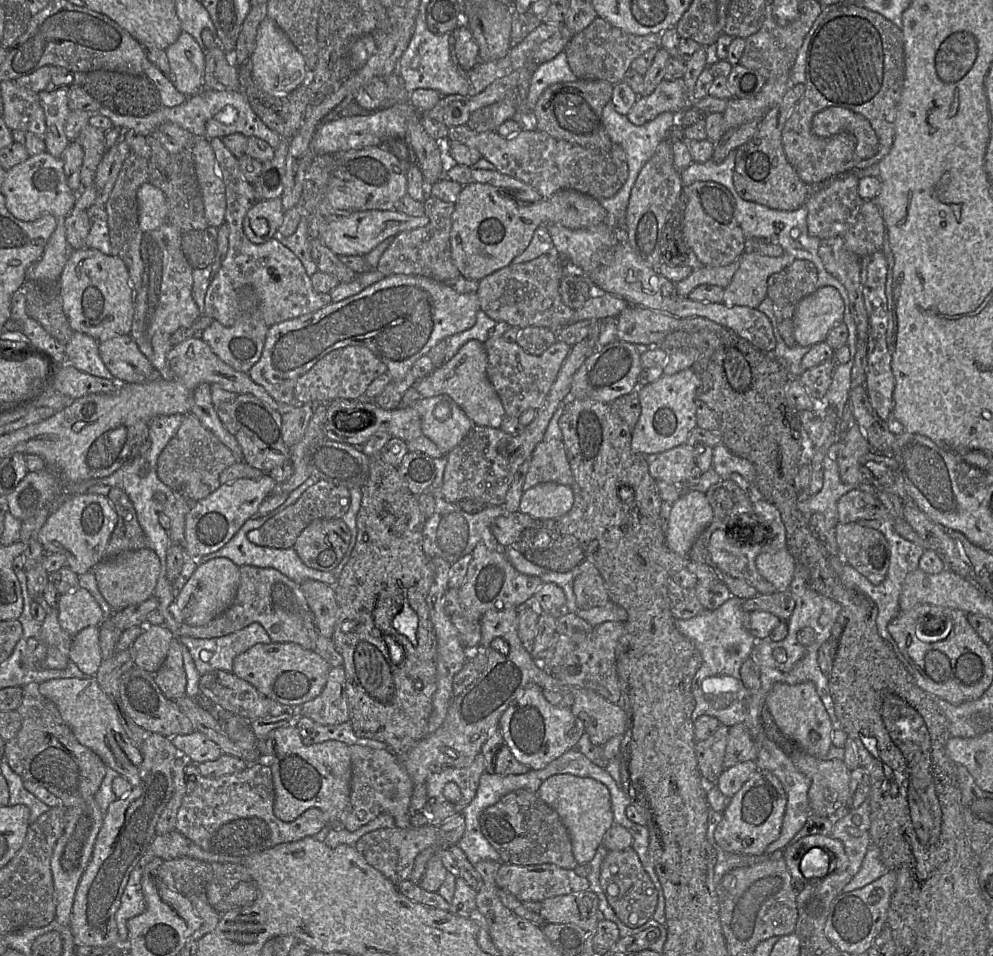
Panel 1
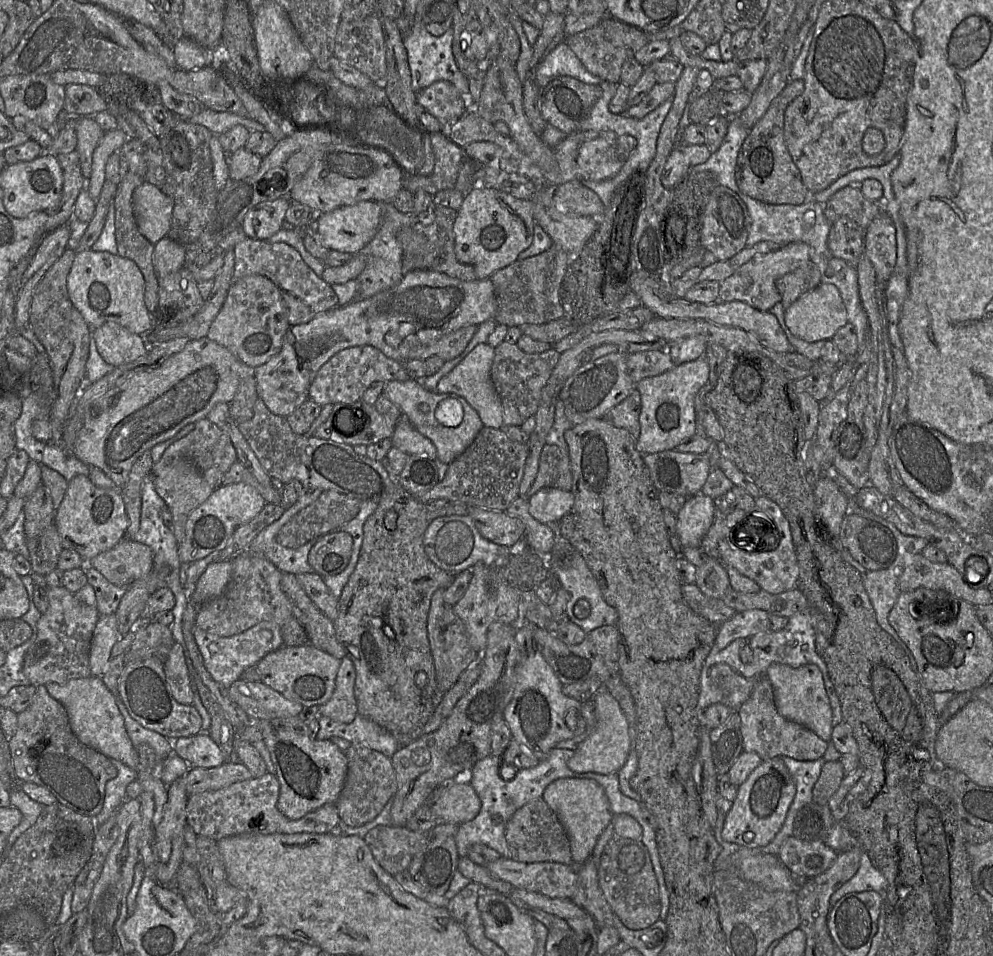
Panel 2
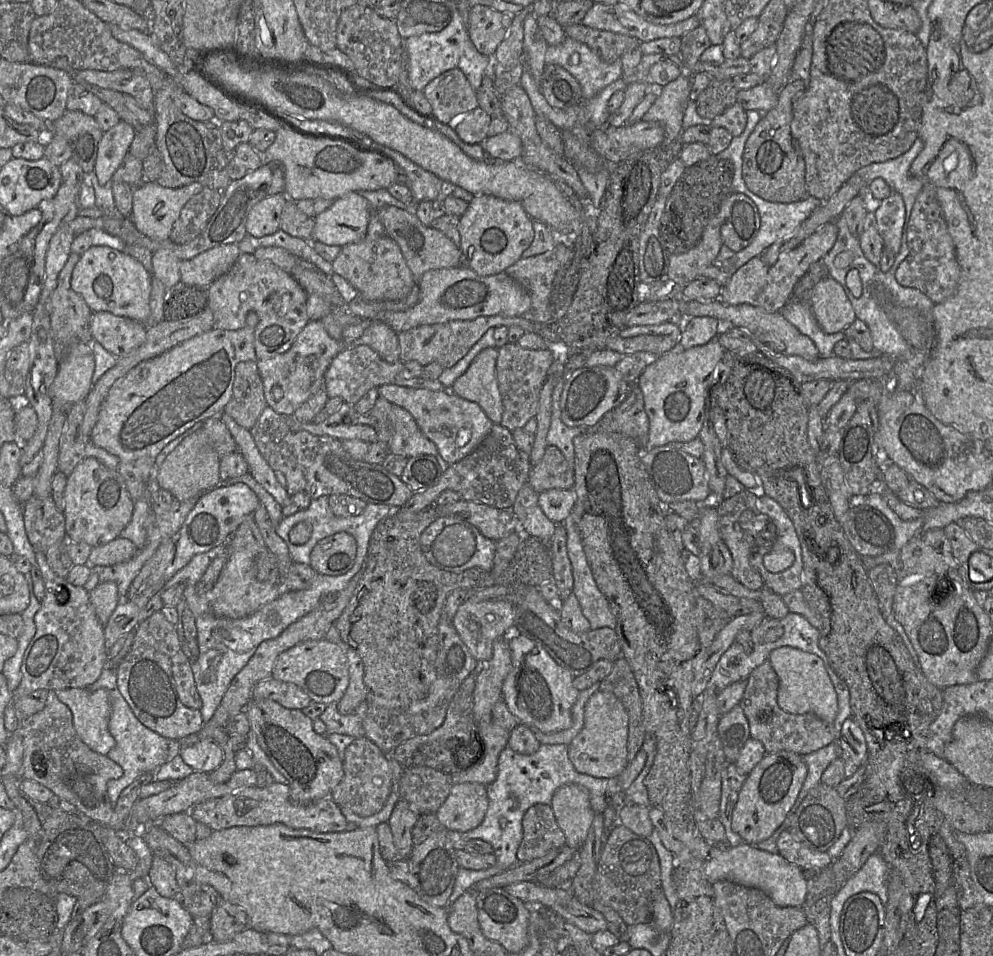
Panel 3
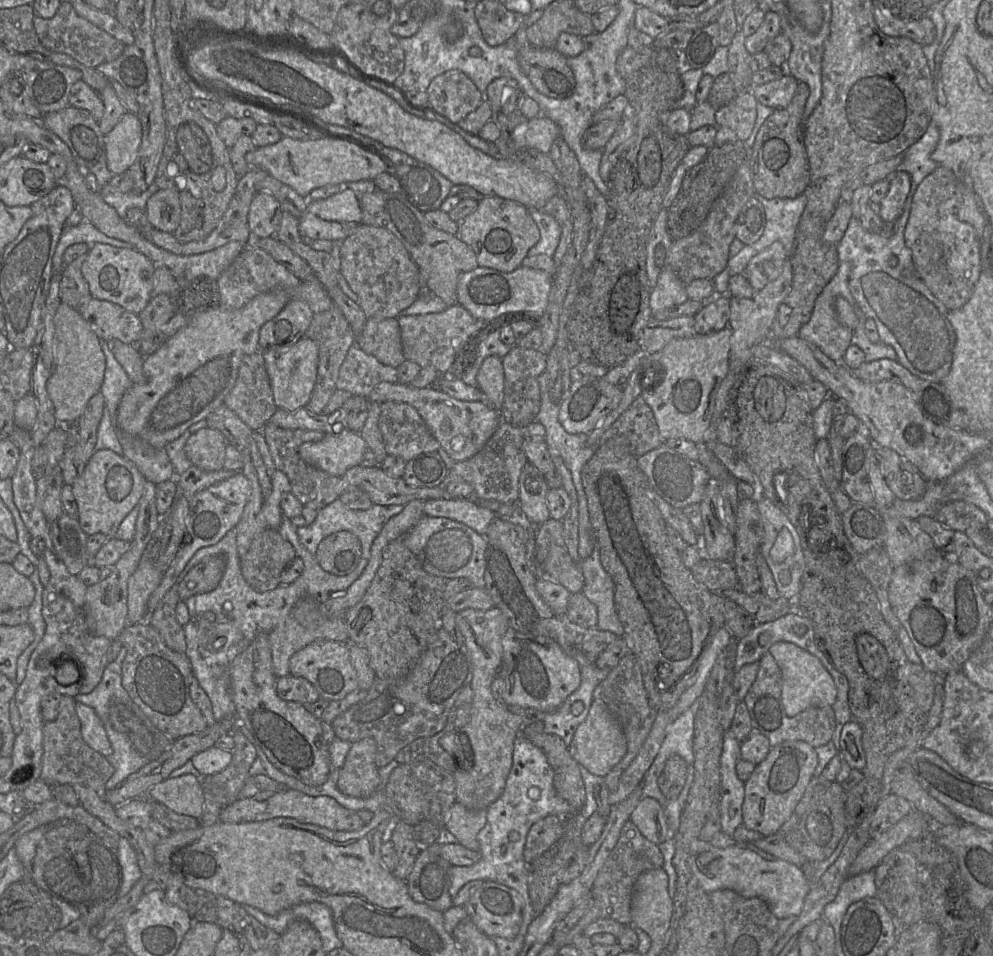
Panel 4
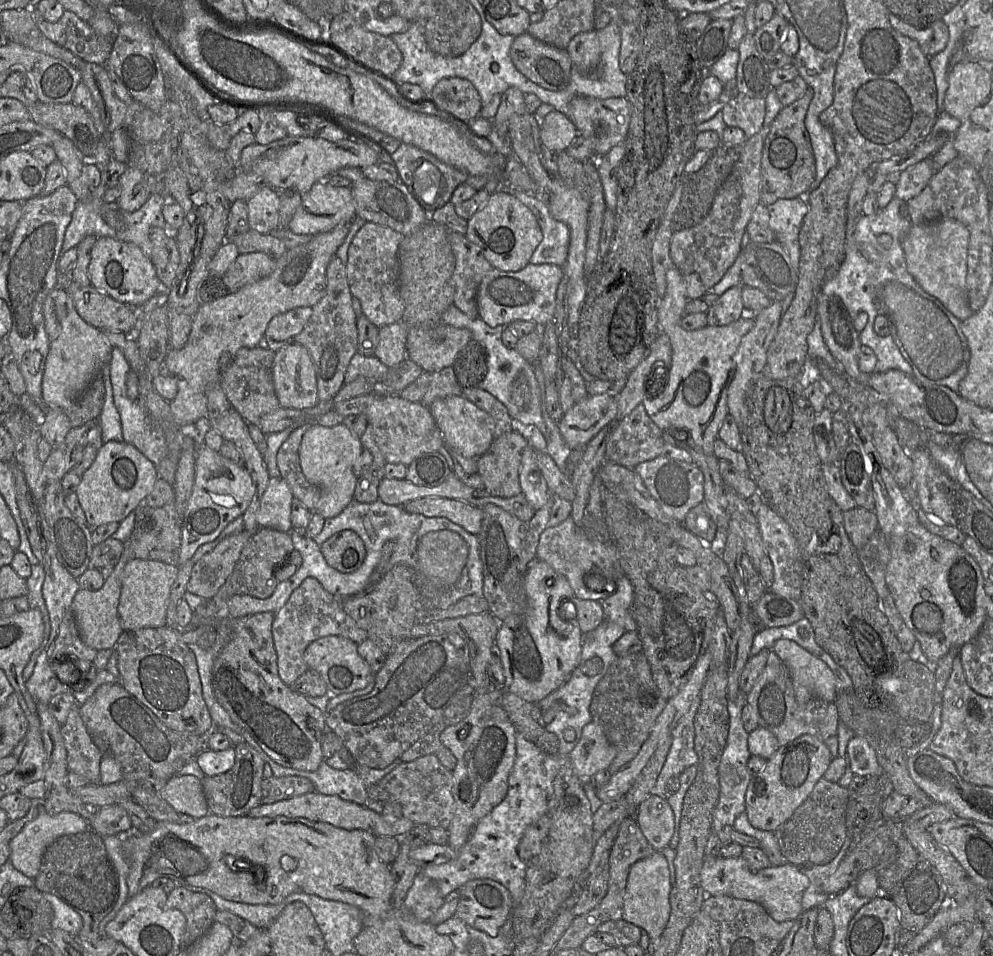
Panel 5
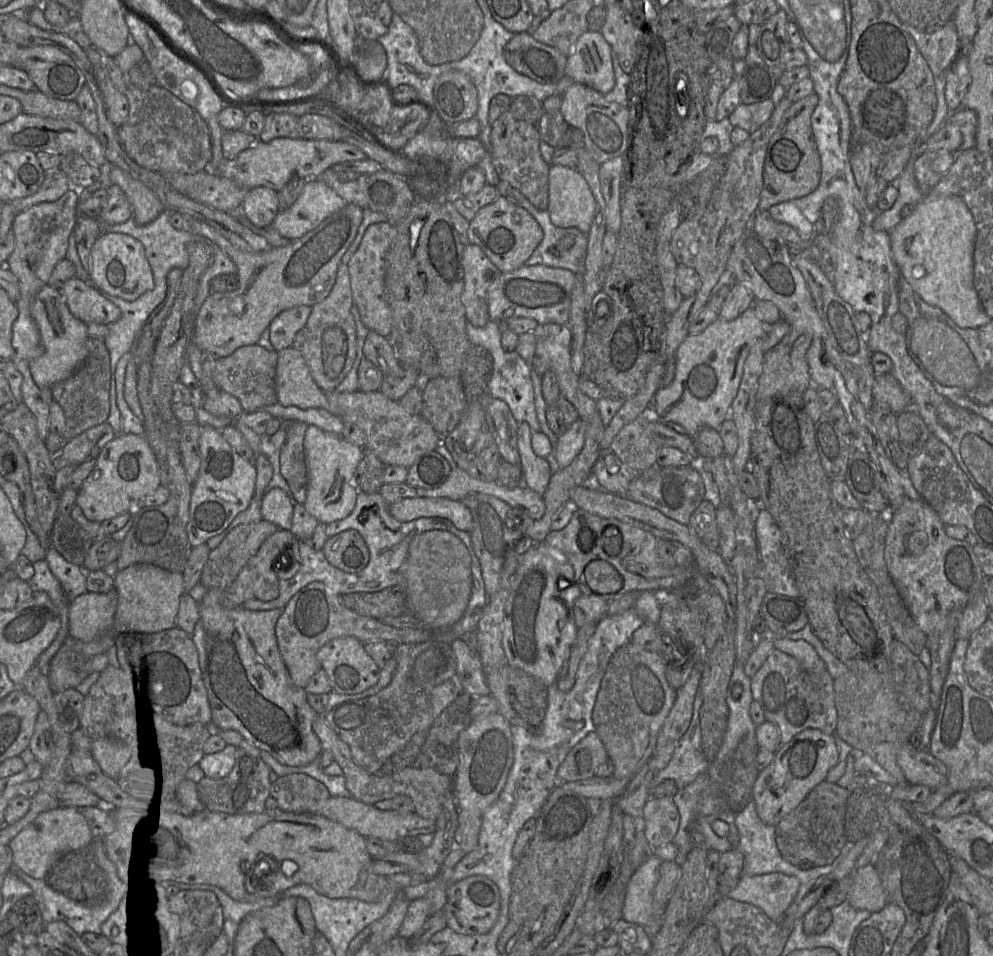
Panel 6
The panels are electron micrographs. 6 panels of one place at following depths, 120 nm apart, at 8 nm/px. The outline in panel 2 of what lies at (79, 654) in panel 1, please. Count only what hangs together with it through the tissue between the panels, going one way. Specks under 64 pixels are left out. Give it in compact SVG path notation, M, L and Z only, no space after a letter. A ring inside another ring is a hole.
M115 614L100 615L93 632L89 665L91 676L102 677L111 659L111 650L121 639Z

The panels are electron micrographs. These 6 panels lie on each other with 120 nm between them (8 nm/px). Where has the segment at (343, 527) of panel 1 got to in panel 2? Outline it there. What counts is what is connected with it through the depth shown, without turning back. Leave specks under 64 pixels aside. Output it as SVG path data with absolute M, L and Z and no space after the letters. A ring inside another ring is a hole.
M332 531L319 537L308 554L308 563L322 577L343 571L351 557L352 536L344 531Z

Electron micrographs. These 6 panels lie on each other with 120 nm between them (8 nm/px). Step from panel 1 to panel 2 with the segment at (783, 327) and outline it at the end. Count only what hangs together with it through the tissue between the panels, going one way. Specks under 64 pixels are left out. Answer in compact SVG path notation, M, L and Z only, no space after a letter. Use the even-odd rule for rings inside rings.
M808 261L775 281L781 295L780 303L787 310L800 296L821 284L821 274L816 264Z

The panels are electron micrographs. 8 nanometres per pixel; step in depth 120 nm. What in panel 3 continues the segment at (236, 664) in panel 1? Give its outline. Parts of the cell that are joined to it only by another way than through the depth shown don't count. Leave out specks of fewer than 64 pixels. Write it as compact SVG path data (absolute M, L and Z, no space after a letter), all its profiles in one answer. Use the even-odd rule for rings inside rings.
M323 638L300 643L276 659L272 677L296 684L312 700L325 705L336 704L344 695L349 684L349 663L342 645Z

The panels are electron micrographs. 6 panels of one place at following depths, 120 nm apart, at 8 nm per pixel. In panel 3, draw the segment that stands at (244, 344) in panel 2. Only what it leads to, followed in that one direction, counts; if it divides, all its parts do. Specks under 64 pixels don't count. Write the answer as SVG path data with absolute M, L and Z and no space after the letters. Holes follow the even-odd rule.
M240 253L238 259L233 264L233 266L222 276L220 276L218 279L216 279L213 283L211 283L208 286L209 295L208 295L208 307L213 312L213 329L220 329L220 330L238 330L245 326L246 324L246 316L250 311L255 312L259 317L259 322L255 328L254 332L254 350L255 350L255 356L256 360L266 360L269 358L272 358L274 356L277 356L279 354L282 354L286 352L293 342L295 341L298 334L301 332L301 330L305 327L305 325L311 321L308 318L307 315L307 292L302 288L302 286L298 283L298 281L291 276L289 273L283 271L278 266L273 264L272 262L268 260L260 260L257 259L253 254L250 253Z

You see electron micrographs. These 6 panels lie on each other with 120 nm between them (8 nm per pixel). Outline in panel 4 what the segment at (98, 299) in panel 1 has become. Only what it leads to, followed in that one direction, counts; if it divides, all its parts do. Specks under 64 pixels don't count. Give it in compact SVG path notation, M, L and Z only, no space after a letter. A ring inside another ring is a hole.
M95 243L90 246L81 272L88 283L92 297L117 304L138 315L151 299L150 296L154 289L155 267L150 259L135 249Z

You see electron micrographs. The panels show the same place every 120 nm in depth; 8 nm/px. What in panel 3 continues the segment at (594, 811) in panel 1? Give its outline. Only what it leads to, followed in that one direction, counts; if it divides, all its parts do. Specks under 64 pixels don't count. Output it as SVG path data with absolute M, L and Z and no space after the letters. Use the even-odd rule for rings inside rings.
M565 784L553 794L550 804L556 821L565 835L566 845L577 851L583 846L596 813L590 805L588 790L576 784Z

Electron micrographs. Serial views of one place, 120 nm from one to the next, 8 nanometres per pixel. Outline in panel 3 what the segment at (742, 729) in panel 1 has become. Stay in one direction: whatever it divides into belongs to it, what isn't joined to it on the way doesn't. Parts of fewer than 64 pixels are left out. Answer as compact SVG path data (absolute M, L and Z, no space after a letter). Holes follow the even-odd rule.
M768 660L755 668L747 678L746 688L739 706L748 720L750 738L760 741L767 754L789 751L800 756L805 756L834 742L833 723L825 722L813 713L791 714L782 710L777 703L778 687L778 676Z

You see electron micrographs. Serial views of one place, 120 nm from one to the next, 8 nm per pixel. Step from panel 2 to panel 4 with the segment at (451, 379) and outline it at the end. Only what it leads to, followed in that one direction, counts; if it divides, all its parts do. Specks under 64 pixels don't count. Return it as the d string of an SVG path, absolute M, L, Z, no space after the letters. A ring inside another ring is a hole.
M490 355L483 361L476 377L476 385L486 402L500 413L504 401L504 369L502 358Z

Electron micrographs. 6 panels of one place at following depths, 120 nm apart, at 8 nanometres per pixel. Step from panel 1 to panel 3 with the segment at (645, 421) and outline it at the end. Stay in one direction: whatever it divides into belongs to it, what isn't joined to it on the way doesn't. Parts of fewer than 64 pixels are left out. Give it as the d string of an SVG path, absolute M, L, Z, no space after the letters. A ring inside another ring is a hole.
M715 338L703 346L674 348L659 355L637 379L643 393L644 408L649 418L646 449L672 442L688 442L699 437L705 419L705 400L714 371L726 350Z

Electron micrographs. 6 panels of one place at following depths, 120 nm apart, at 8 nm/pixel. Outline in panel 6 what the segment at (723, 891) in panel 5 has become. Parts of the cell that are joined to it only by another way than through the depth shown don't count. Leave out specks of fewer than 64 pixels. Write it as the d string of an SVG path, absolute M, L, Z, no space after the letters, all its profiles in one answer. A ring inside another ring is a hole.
M779 872L741 876L728 897L758 907L772 921L780 924L799 886L797 877Z

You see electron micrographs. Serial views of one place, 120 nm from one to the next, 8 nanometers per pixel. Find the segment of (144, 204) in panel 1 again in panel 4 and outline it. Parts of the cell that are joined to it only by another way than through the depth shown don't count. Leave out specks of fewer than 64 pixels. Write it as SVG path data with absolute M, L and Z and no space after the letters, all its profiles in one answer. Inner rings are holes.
M168 189L158 190L148 199L145 213L148 221L156 230L173 233L181 217L178 193Z

